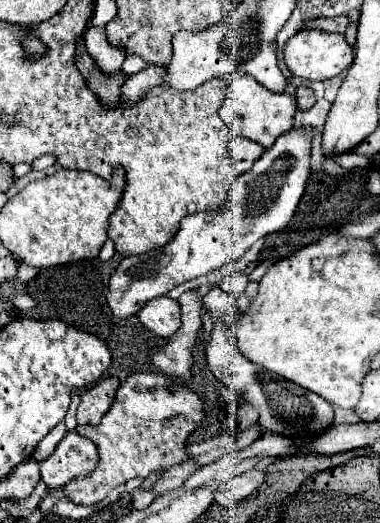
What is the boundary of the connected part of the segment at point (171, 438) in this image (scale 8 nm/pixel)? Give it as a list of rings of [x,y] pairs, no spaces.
[[[162,373],[132,374],[116,390],[114,402],[98,426],[76,428],[82,436],[94,438],[94,442],[100,444],[100,466],[96,466],[92,476],[68,483],[64,488],[66,498],[76,506],[90,506],[132,478],[146,478],[156,468],[186,462],[186,440],[202,420],[202,400],[187,385]]]

